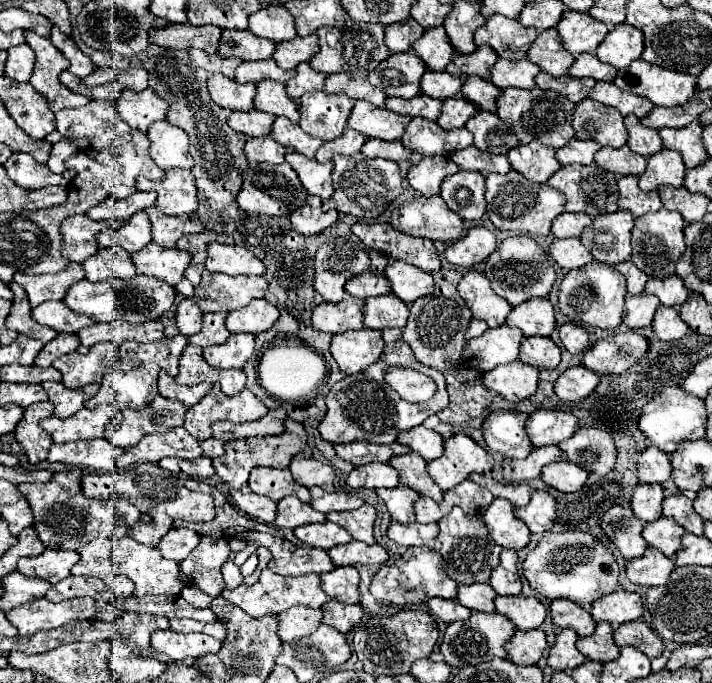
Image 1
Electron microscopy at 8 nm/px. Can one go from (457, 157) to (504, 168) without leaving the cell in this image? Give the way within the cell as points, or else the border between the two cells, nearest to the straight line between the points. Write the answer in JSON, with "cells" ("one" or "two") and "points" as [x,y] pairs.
{"cells":"one","points":[[481,164]]}

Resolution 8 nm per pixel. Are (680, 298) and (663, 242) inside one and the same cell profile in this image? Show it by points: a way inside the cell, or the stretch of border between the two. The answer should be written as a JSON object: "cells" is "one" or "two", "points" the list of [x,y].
{"cells":"two","points":[[649,279],[664,279],[668,276],[673,276],[675,273]]}

